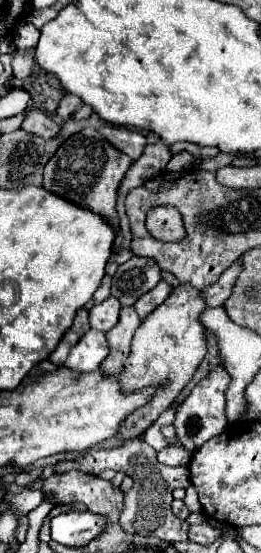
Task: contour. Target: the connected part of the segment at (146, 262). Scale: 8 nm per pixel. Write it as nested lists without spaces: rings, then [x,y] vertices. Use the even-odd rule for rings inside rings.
[[[132,254],[132,258],[120,264],[112,276],[112,296],[116,296],[122,306],[132,306],[160,282],[160,272],[156,260]]]

